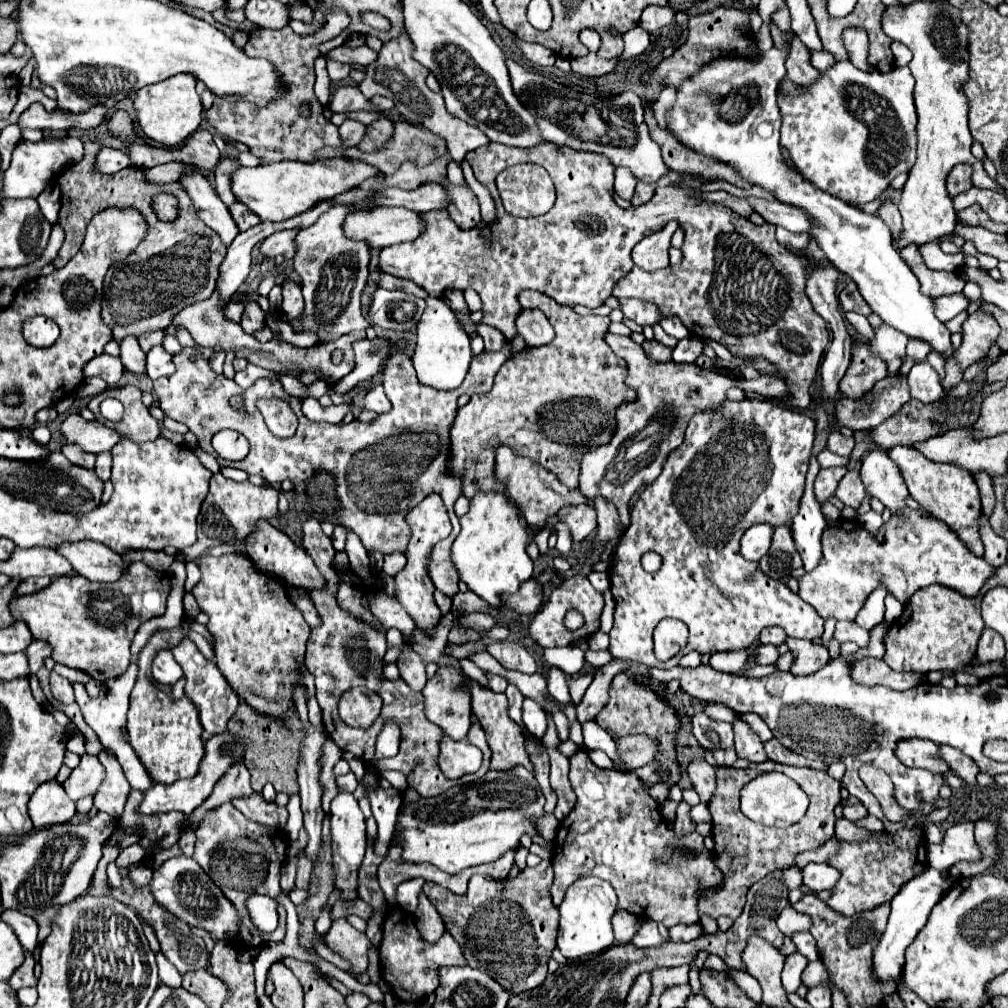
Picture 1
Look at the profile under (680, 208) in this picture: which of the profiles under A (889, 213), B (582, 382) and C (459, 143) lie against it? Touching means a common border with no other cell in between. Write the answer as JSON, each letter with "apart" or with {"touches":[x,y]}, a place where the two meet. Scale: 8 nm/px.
{"A":"apart","B":{"touches":[541,293]},"C":{"touches":[476,149]}}

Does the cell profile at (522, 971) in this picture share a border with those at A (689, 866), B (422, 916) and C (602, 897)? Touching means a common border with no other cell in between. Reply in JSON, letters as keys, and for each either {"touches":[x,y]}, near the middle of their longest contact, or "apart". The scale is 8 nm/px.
{"A":{"touches":[550,885]},"B":{"touches":[436,910]},"C":{"touches":[557,926]}}

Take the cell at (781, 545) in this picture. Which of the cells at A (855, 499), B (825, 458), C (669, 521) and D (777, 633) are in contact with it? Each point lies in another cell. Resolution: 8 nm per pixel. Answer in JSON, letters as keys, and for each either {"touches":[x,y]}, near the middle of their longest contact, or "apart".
{"A":"apart","B":"apart","C":{"touches":[769,575]},"D":"apart"}

